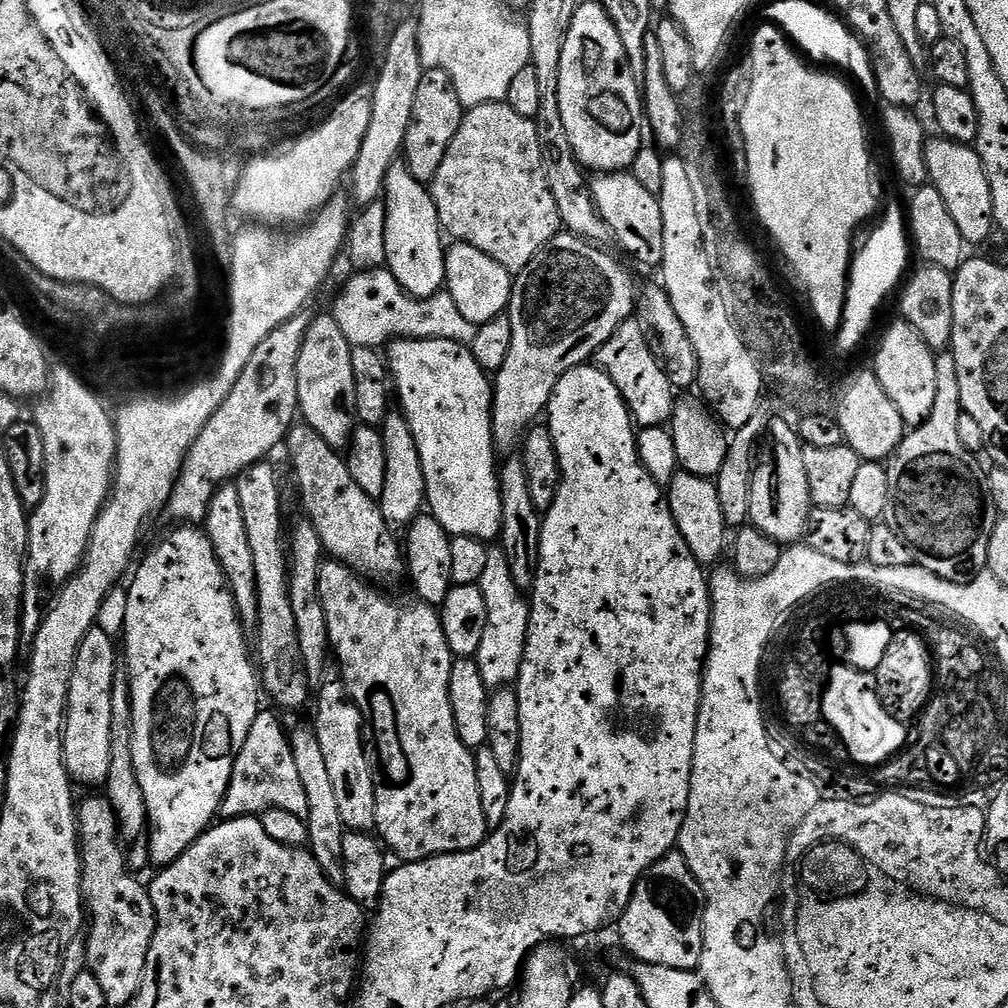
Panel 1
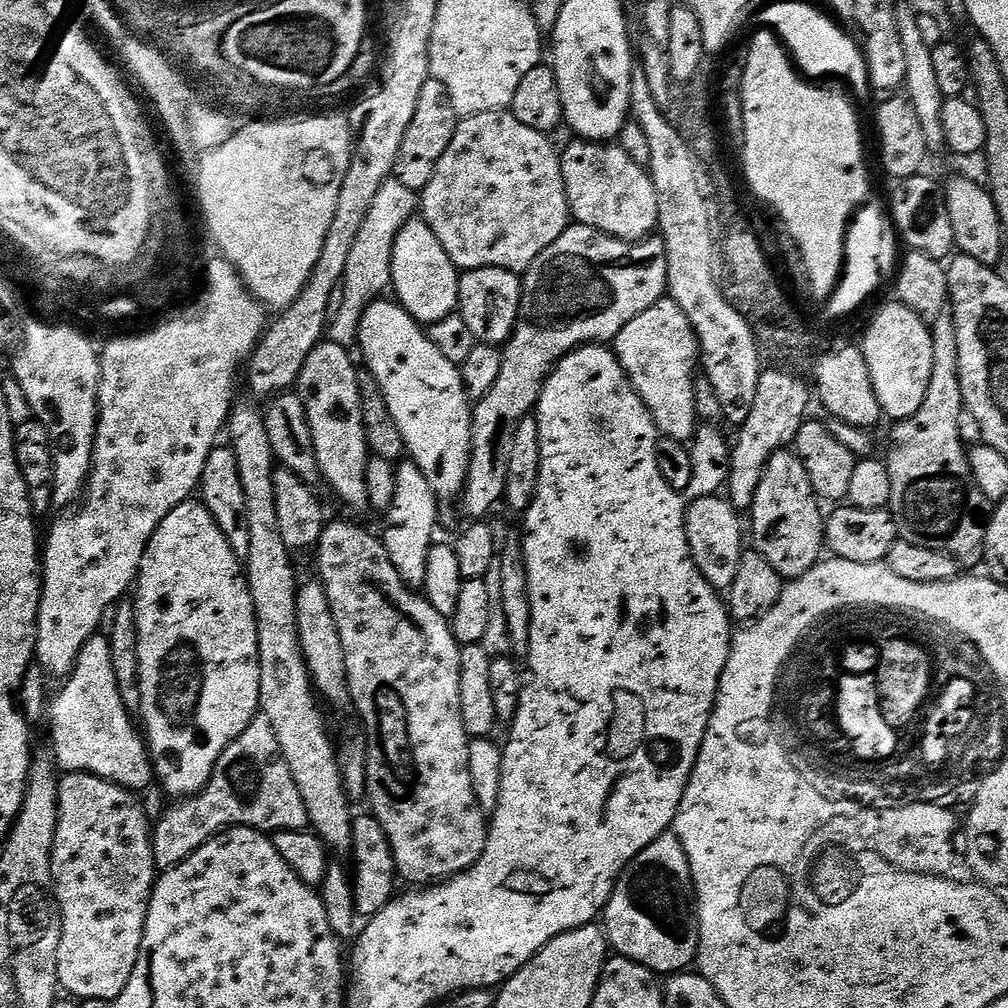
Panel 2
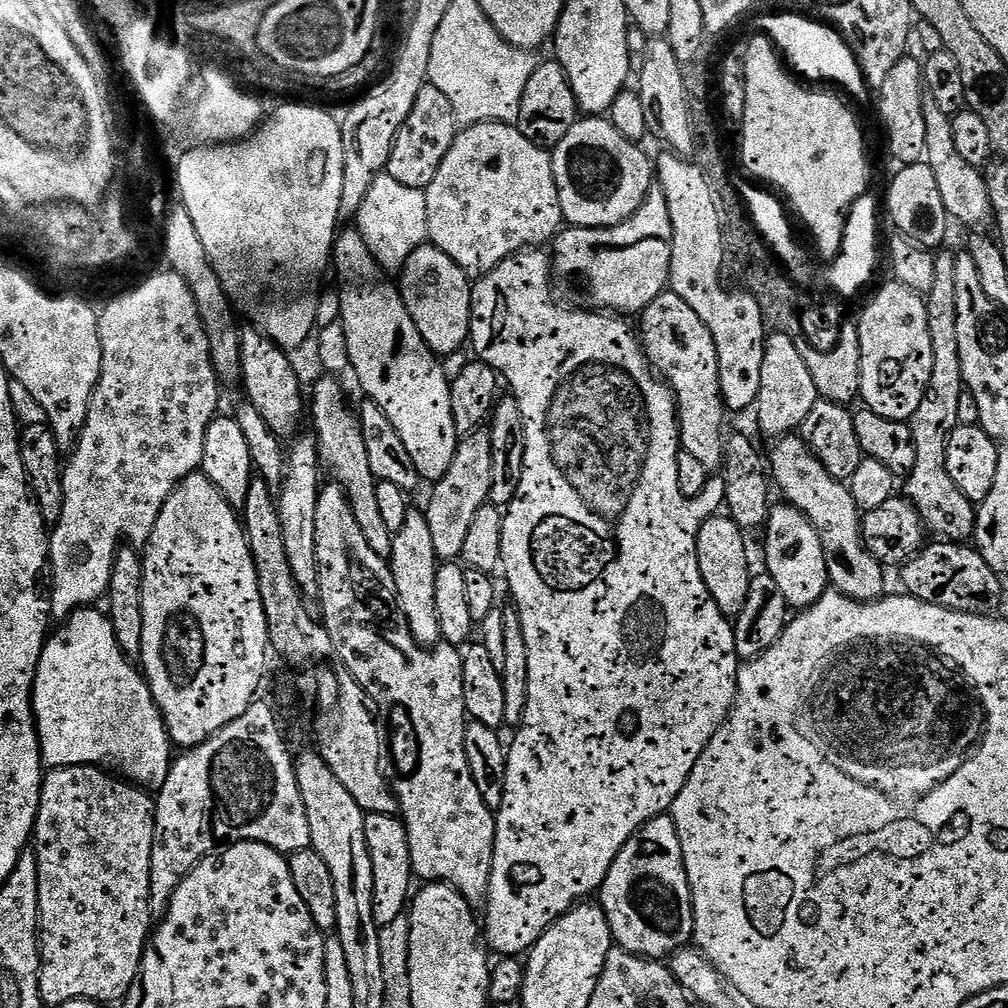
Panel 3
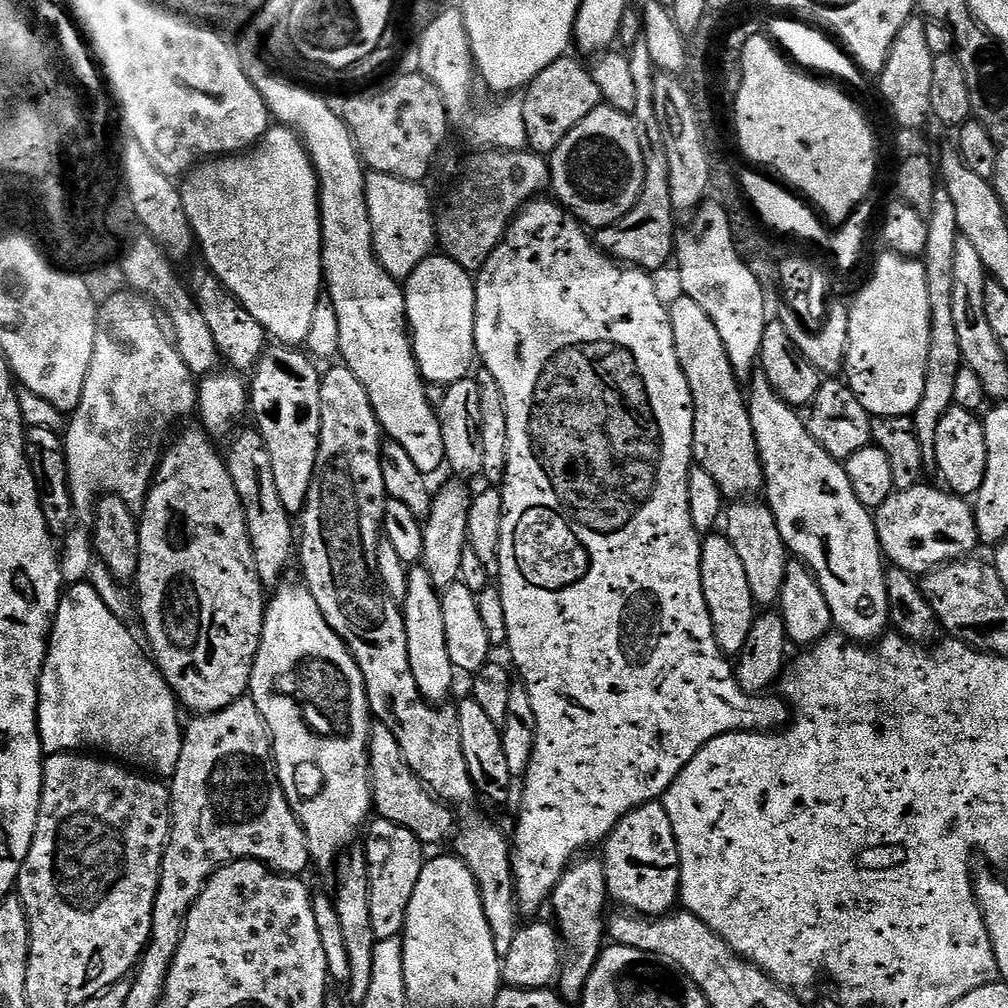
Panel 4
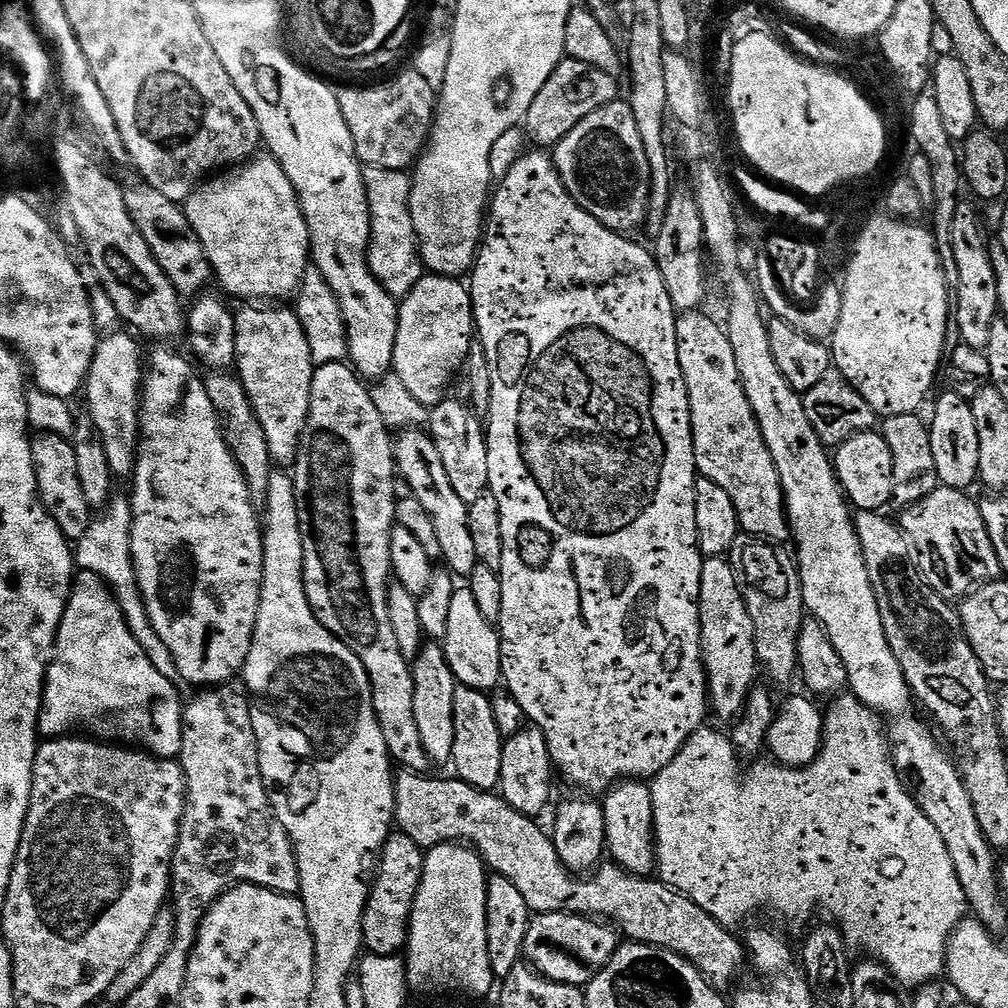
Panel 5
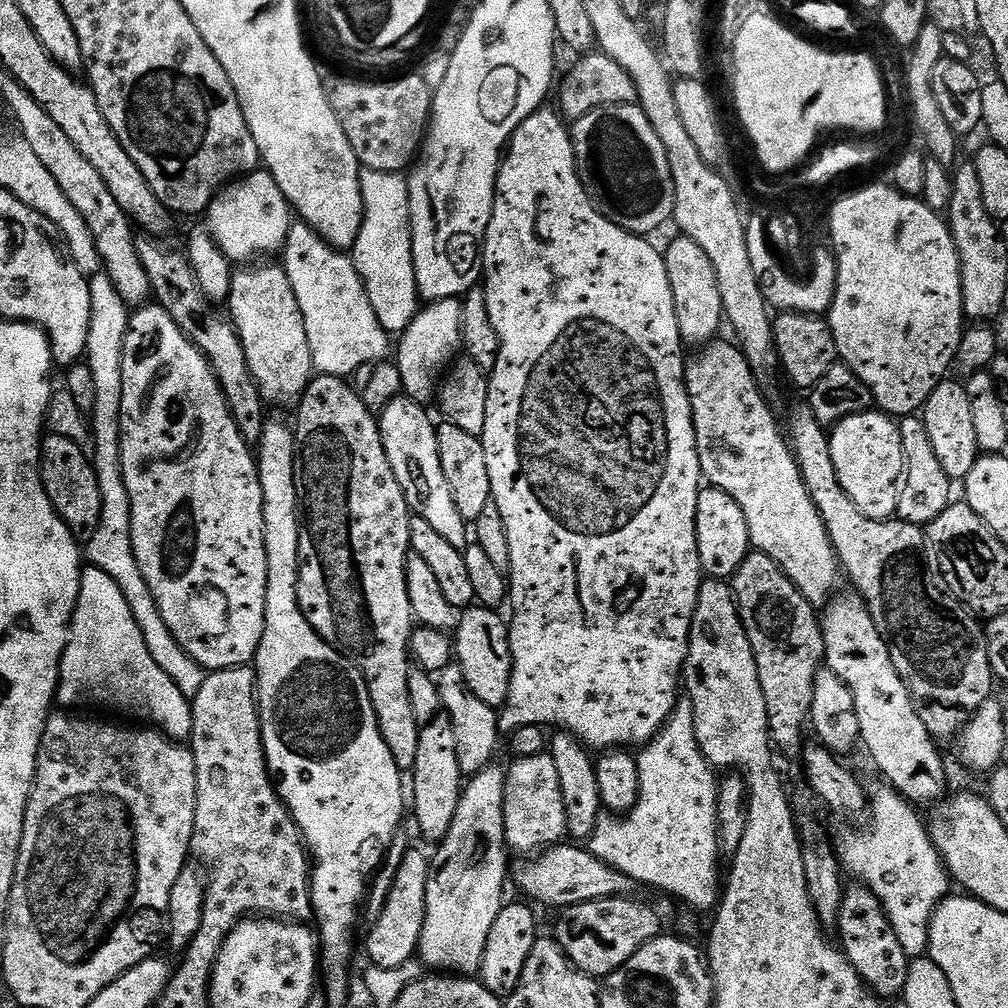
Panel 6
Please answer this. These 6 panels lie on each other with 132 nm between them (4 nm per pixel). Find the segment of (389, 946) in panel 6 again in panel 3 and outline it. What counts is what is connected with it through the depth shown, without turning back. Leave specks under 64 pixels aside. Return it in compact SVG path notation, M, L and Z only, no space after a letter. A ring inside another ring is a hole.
M370 812L365 815L364 821L366 846L370 846L370 863L374 866L374 922L381 929L405 913L414 892L410 842L406 838L404 821L399 815Z

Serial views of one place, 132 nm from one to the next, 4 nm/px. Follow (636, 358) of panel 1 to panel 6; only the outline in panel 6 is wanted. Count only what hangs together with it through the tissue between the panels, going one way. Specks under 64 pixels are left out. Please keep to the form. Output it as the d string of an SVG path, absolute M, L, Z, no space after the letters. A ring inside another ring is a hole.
M717 338L711 344L703 345L697 352L700 353L693 360L691 357L687 361L684 369L684 385L688 391L690 406L692 407L692 421L694 422L694 430L696 431L696 449L698 450L698 458L700 459L700 475L711 487L730 494L730 498L734 498L734 502L738 502L738 506L742 506L742 514L746 514L746 530L750 534L751 547L757 552L774 558L774 562L778 562L778 566L786 574L786 578L790 578L790 582L794 582L794 586L800 591L802 598L806 598L806 602L810 602L813 608L817 610L823 609L835 591L833 589L834 584L842 578L842 569L840 567L840 561L836 558L834 546L828 537L826 526L822 522L822 518L818 514L818 510L806 490L806 482L802 482L802 474L798 470L798 462L792 457L792 450L788 446L785 433L782 431L781 425L780 428L776 425L776 416L772 413L771 406L764 401L765 393L762 391L760 385L756 383L756 375L750 370L746 358L741 354L739 347L735 343L729 342L727 344L723 338Z

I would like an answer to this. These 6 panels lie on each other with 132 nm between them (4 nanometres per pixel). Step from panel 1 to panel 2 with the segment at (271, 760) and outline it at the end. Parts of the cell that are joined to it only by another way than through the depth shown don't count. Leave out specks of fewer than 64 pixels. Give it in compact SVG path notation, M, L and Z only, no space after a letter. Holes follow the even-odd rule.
M257 714L250 722L250 726L246 730L242 730L242 734L238 734L238 738L234 738L234 742L230 742L230 746L226 746L226 750L222 750L222 754L212 771L210 782L206 782L206 786L200 792L197 792L195 796L180 798L172 802L172 805L161 814L160 821L157 824L155 821L154 827L151 829L152 857L157 869L163 870L178 866L183 860L190 858L190 854L194 854L194 850L202 847L207 840L212 839L214 836L219 836L221 832L230 828L257 828L262 833L271 834L282 830L304 830L308 827L308 815L306 814L306 806L302 802L302 794L298 794L298 786L294 786L294 778L290 778L290 766L286 766L286 758L282 758L282 750L278 746L278 738L274 738L274 726L270 726L270 722L263 714Z

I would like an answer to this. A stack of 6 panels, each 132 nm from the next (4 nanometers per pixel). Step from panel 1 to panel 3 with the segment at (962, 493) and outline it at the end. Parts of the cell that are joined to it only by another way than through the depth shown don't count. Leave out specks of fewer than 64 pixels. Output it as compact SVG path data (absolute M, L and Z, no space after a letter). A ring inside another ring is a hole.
M940 250L935 253L934 262L934 286L926 294L926 322L930 326L930 346L934 350L934 370L930 370L930 382L926 394L922 398L922 406L912 415L910 421L914 442L918 450L918 458L914 462L914 470L907 476L908 484L907 499L918 510L921 522L925 529L932 532L933 537L943 538L948 542L968 542L976 535L976 510L977 505L972 503L958 486L954 486L954 478L946 470L946 442L949 434L958 424L958 398L965 392L964 379L962 378L962 358L958 358L958 294L956 293L956 265L957 253L944 252Z

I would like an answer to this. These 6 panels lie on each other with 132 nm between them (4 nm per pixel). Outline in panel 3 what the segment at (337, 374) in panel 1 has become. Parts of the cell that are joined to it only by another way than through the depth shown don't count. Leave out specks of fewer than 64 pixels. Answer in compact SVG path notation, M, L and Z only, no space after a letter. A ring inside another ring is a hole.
M331 374L321 375L321 380L312 388L312 396L310 392L310 420L312 416L312 424L317 445L320 449L320 462L326 469L329 477L335 478L342 485L344 493L348 496L350 506L354 510L354 519L358 522L362 534L366 537L366 543L370 545L370 550L374 550L374 554L388 558L392 555L392 537L393 532L390 526L386 526L386 521L382 519L382 513L378 507L378 490L376 489L376 475L370 470L370 458L366 458L366 442L362 438L362 430L360 429L360 417L357 409L348 405L348 396L344 393L344 388L339 379Z

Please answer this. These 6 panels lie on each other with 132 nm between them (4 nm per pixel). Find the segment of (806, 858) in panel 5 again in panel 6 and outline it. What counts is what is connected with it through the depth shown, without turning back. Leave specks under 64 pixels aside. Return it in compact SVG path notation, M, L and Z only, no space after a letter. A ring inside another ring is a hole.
M677 699L671 718L641 752L638 802L625 816L601 815L586 847L603 864L626 874L637 885L649 884L685 900L692 908L711 913L722 895L722 853L716 833L718 776L698 746L687 699ZM887 790L880 792L870 800L870 820L872 825L868 832L848 832L840 840L840 845L835 845L836 855L840 859L840 867L845 873L852 875L853 881L859 882L867 891L875 896L880 903L888 920L896 925L898 942L902 942L902 950L910 958L920 958L928 950L928 927L932 921L932 915L941 900L949 895L950 877L948 869L944 867L940 856L932 844L929 829L920 822L920 816L909 801L905 800L899 792Z

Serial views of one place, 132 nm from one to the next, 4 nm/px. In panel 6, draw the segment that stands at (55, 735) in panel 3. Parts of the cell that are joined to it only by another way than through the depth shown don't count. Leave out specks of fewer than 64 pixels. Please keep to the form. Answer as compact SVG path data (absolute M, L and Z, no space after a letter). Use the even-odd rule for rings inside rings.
M91 566L85 567L80 574L80 593L76 599L76 609L72 615L72 626L68 630L68 645L60 663L60 684L56 687L55 703L64 710L80 710L89 704L92 708L109 708L124 716L137 716L137 721L164 733L173 742L184 742L192 734L192 705L170 682L170 677L162 671L162 666L154 662L146 638L134 622L130 605L118 590L118 582L110 574Z

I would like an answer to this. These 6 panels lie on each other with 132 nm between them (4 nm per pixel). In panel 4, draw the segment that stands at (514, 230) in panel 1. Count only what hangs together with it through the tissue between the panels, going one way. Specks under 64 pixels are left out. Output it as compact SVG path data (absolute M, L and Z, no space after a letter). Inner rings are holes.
M480 150L464 164L460 177L452 184L444 205L439 205L436 235L443 255L450 257L462 270L476 274L494 254L508 233L508 227L525 204L531 204L550 184L550 164L531 150L498 152Z

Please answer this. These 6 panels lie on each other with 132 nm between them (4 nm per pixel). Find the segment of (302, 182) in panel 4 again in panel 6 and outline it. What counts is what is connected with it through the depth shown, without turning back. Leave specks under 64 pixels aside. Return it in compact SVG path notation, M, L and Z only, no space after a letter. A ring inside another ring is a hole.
M257 170L221 188L208 206L206 219L207 231L212 233L226 258L244 266L271 257L268 256L271 252L279 253L283 249L294 223L294 213L282 190L278 190L278 182L274 182L268 171Z

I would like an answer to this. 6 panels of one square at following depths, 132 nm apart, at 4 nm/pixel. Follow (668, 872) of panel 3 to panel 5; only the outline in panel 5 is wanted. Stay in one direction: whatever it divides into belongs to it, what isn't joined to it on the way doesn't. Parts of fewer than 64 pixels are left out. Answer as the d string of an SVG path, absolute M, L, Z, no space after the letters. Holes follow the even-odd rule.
M622 780L608 789L602 803L606 818L607 855L630 874L652 876L656 866L656 831L651 787L643 780Z

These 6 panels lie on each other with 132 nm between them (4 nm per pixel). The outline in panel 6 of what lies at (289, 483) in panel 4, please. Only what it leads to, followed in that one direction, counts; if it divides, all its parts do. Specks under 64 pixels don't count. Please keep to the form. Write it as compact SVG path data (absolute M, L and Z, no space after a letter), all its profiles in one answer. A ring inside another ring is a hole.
M252 262L233 271L226 312L242 338L242 350L246 350L246 362L254 374L258 390L265 405L295 409L308 383L314 378L310 341L306 338L306 322L302 322L302 310L298 310L298 298L294 298L294 286L279 263Z

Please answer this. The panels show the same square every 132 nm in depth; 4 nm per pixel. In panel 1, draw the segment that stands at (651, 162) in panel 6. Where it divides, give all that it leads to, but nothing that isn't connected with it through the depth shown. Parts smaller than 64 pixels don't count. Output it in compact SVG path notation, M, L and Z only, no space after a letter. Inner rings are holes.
M631 171L605 172L591 181L590 191L596 209L610 226L615 243L621 244L634 259L652 270L659 269L662 262L663 235L662 210L657 196L650 194L638 183Z

